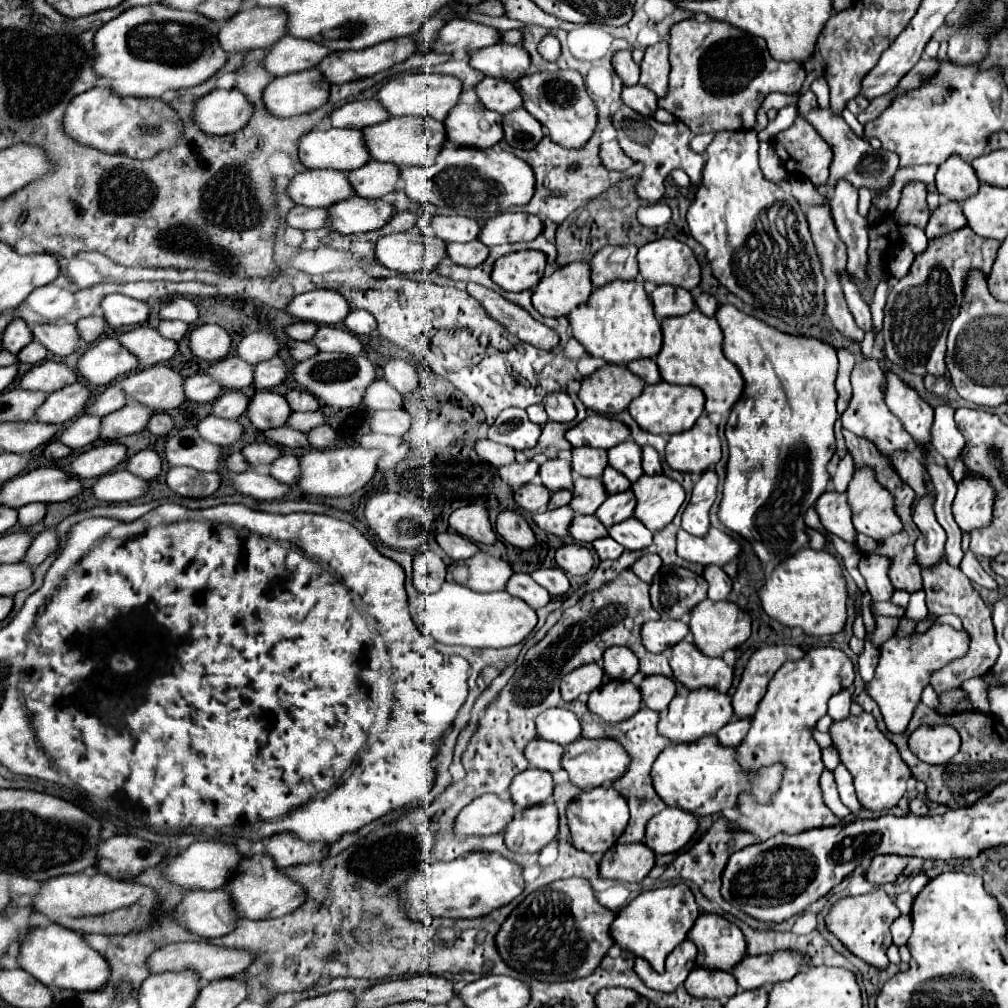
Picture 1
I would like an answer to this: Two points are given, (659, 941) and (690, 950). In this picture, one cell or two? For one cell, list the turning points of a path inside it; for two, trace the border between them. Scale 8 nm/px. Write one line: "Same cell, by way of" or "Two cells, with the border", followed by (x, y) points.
Two cells, with the border (635, 957), (648, 960), (656, 972), (664, 973), (667, 957), (674, 948), (683, 944), (684, 940), (687, 939)

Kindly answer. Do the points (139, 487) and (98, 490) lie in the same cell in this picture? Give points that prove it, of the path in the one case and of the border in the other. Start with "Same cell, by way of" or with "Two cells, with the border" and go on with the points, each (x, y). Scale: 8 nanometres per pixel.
Same cell, by way of (118, 492)

